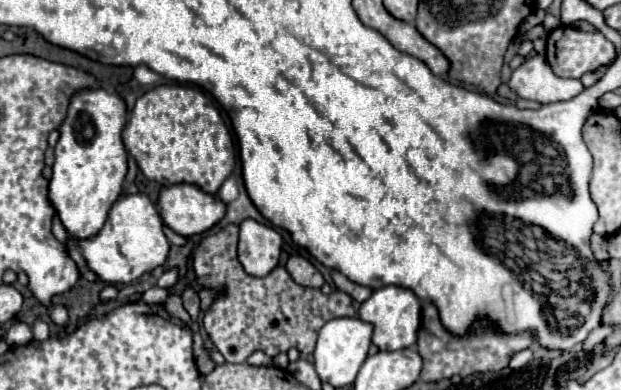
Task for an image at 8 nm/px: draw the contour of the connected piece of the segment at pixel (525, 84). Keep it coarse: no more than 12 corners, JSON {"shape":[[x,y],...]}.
{"shape":[[526,58],[508,86],[542,104],[570,100],[582,82],[556,78],[546,58]]}

